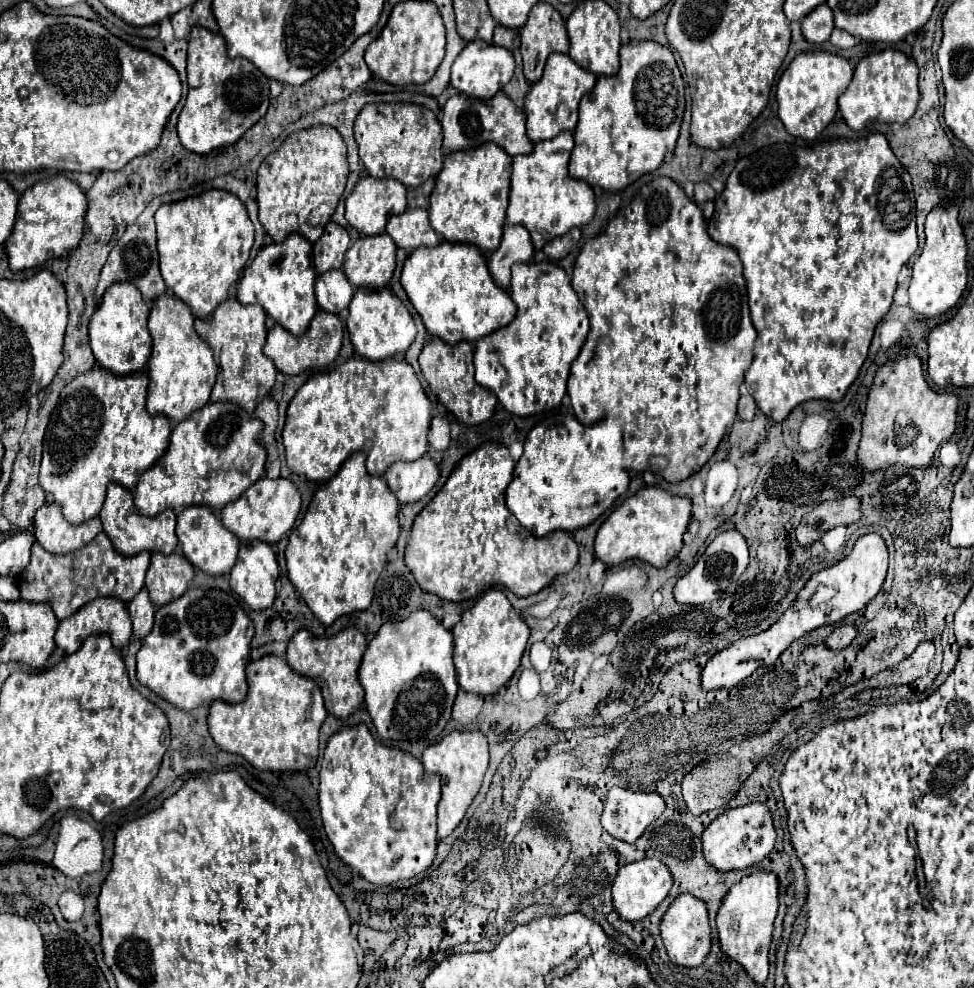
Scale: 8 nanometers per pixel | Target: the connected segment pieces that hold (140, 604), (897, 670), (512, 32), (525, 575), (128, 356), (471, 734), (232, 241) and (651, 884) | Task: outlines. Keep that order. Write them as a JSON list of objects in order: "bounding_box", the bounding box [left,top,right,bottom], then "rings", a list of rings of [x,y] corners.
[{"bounding_box":[127,589,155,639],"rings":[[[145,589],[139,591],[139,595],[133,597],[133,601],[127,603],[131,621],[133,621],[133,635],[143,639],[151,627],[153,627],[153,615],[155,615],[155,605],[149,601],[149,595]]]},{"bounding_box":[891,641,935,685],"rings":[[[921,641],[909,659],[899,663],[899,667],[891,667],[891,685],[903,685],[923,677],[935,657],[933,641]]]},{"bounding_box":[493,25,519,51],"rings":[[[497,25],[493,43],[499,45],[499,47],[505,47],[505,49],[509,49],[509,51],[513,51],[513,49],[519,47],[519,31],[517,31],[517,29],[503,27],[503,25]]]},{"bounding_box":[405,442,579,601],"rings":[[[488,442],[475,449],[471,455],[463,457],[453,469],[447,483],[435,495],[435,499],[417,515],[409,543],[405,547],[405,565],[413,573],[415,581],[427,593],[435,593],[439,599],[447,601],[465,601],[477,597],[491,585],[505,585],[519,597],[529,597],[549,587],[553,579],[561,573],[569,573],[579,559],[577,543],[571,533],[555,531],[547,537],[535,537],[519,525],[519,521],[509,513],[505,505],[505,489],[513,479],[515,461],[509,455],[505,445]]]},{"bounding_box":[89,283,151,375],"rings":[[[113,283],[105,291],[103,301],[91,315],[89,323],[89,339],[97,363],[113,371],[115,375],[141,371],[151,355],[151,333],[147,329],[147,319],[149,305],[143,301],[141,291],[137,291],[133,283]]]},{"bounding_box":[423,731,489,839],"rings":[[[451,731],[443,741],[431,745],[423,753],[423,765],[427,773],[439,773],[441,775],[441,801],[439,801],[439,839],[445,839],[451,835],[451,831],[463,821],[467,807],[475,799],[475,795],[481,789],[487,765],[489,765],[489,749],[487,749],[487,737],[481,731]]]},{"bounding_box":[155,189,253,319],"rings":[[[211,189],[201,197],[191,197],[159,207],[159,211],[155,213],[155,221],[159,267],[167,289],[183,299],[193,309],[195,317],[211,319],[217,305],[229,297],[229,287],[239,279],[239,271],[249,259],[249,251],[253,245],[253,223],[247,217],[245,205],[227,191]]]},{"bounding_box":[613,859,673,921],"rings":[[[641,859],[619,869],[615,883],[613,883],[613,905],[621,919],[641,921],[643,917],[655,911],[655,907],[669,895],[671,887],[673,887],[673,875],[661,861]]]}]

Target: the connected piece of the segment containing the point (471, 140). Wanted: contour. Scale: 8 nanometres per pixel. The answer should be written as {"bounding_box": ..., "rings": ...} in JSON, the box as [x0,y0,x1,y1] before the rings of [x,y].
{"bounding_box":[443,91,533,155],"rings":[[[499,91],[491,103],[481,101],[467,95],[451,97],[443,107],[443,149],[445,151],[467,151],[481,147],[483,143],[495,143],[507,151],[507,155],[529,155],[533,151],[533,143],[525,133],[525,113],[517,109],[517,105]]]}

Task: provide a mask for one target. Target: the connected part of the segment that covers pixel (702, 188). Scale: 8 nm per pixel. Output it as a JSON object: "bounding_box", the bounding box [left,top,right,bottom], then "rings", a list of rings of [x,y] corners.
{"bounding_box":[695,183,717,205],"rings":[[[697,183],[695,185],[695,203],[697,205],[701,205],[701,203],[705,203],[705,201],[713,201],[717,197],[717,193],[713,191],[713,187],[709,185],[709,183]]]}

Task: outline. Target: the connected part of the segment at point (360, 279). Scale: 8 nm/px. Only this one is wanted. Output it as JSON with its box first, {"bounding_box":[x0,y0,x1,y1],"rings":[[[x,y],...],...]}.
{"bounding_box":[343,235,395,287],"rings":[[[389,235],[359,237],[347,251],[343,271],[355,287],[387,287],[395,271],[395,243]]]}

